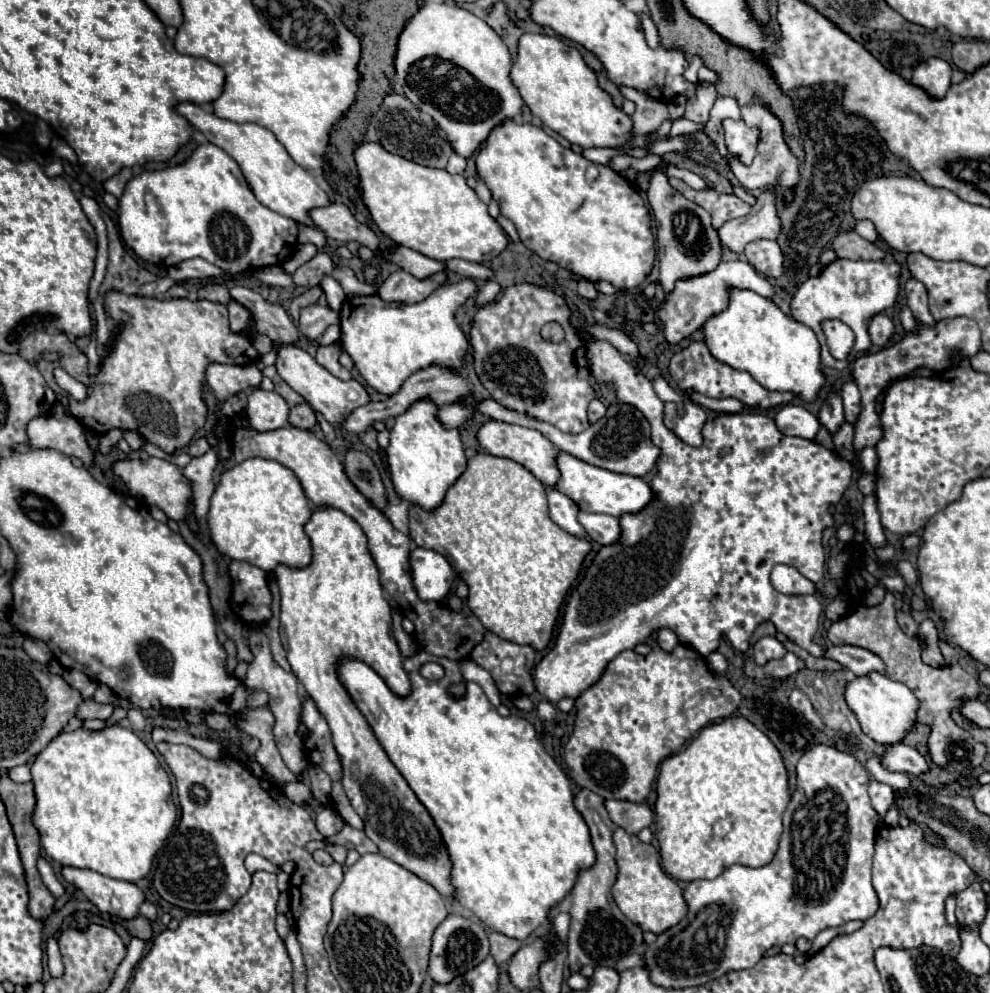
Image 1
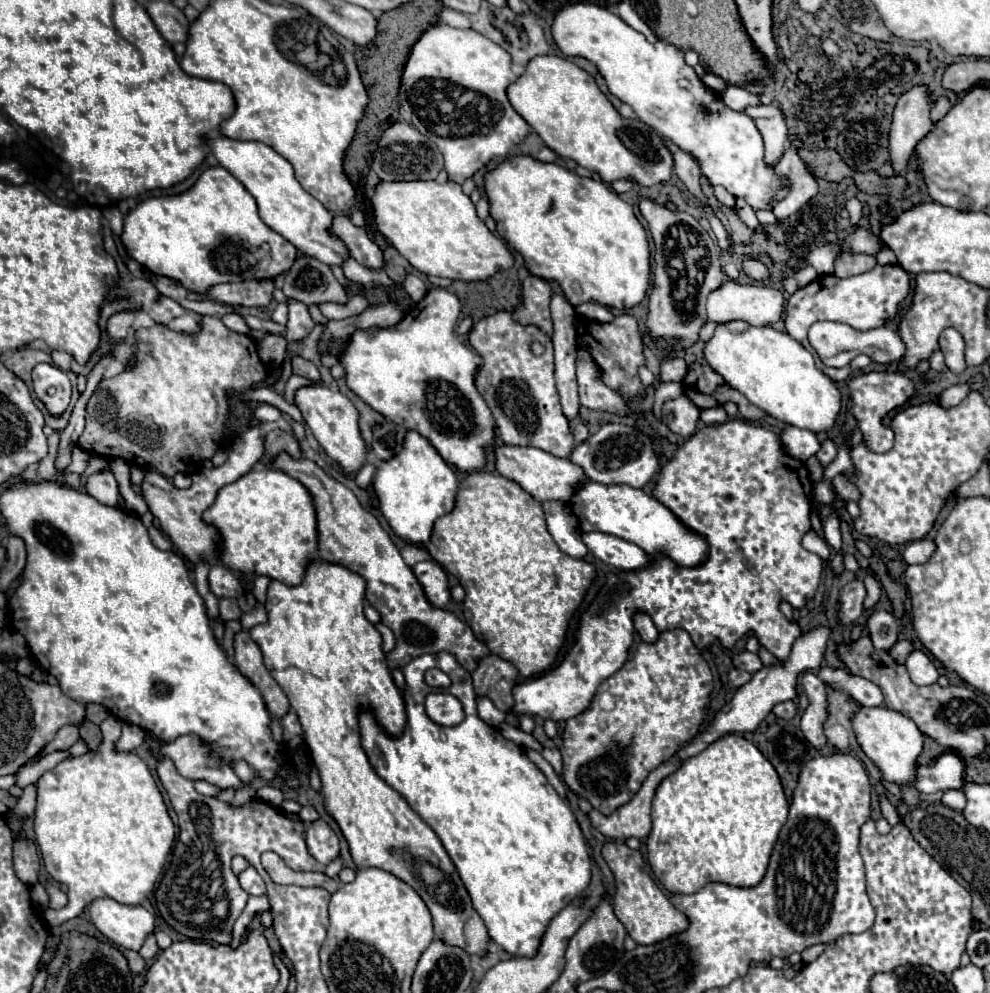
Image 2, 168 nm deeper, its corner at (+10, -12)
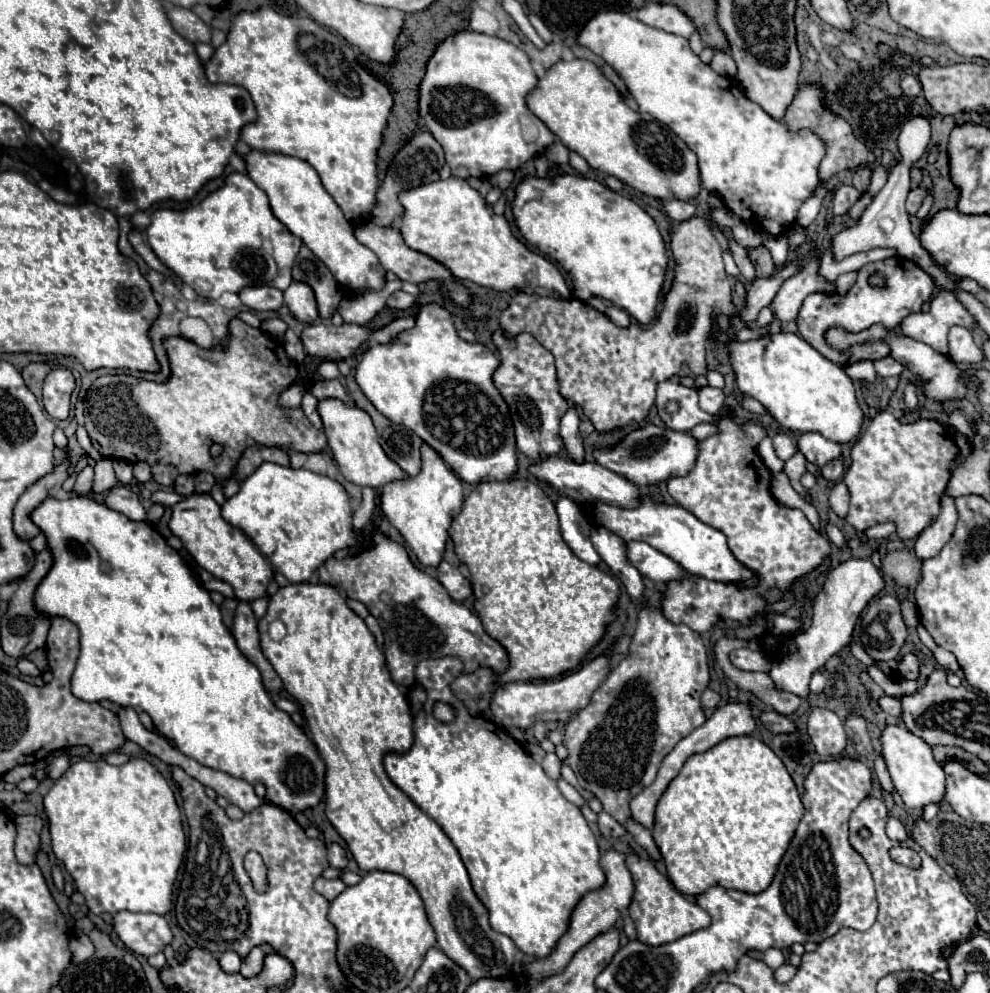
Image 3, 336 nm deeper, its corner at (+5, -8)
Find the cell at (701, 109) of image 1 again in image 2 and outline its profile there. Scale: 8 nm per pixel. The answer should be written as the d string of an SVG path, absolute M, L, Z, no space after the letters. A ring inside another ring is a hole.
M662 136L662 140L664 140L666 148L672 152L676 176L684 182L684 186L686 186L694 196L702 198L702 204L708 204L706 198L704 198L704 194L702 194L702 190L700 190L700 184L698 184L698 178L700 178L700 166L698 166L698 162L696 162L690 154L682 152L682 150L680 150L672 140L668 140L666 136Z

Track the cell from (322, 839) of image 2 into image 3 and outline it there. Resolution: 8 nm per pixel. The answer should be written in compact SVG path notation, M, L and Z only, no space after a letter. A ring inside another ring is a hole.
M331 844L331 846L327 848L327 858L329 858L329 866L333 866L333 868L343 870L343 868L347 866L345 850L343 850L339 844Z

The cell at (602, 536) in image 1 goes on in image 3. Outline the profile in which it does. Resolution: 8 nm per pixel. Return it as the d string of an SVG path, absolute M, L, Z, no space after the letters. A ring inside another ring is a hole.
M629 542L629 560L631 564L647 578L655 582L673 582L673 580L683 580L691 576L687 570L683 570L675 560L669 556L661 554L647 542Z

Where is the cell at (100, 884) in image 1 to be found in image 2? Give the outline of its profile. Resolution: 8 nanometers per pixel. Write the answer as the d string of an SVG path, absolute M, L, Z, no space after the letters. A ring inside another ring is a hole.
M112 898L92 900L88 914L106 938L130 950L140 950L144 938L154 930L154 916L144 906L128 906Z

